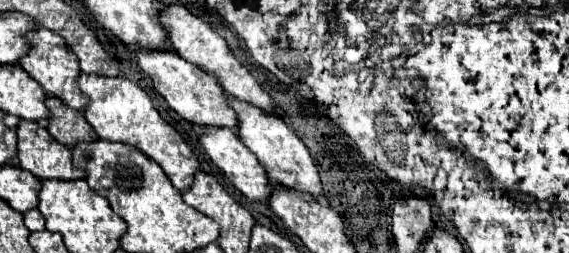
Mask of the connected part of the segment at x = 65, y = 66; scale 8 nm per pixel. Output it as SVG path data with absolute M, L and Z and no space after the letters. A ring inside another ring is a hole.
M39 28L35 32L29 32L27 34L29 42L33 44L31 46L31 52L21 58L21 68L31 74L33 80L37 80L41 84L41 88L47 92L47 94L53 94L57 96L59 100L63 100L69 108L75 108L75 110L83 110L87 106L87 98L85 94L79 90L77 86L77 76L81 74L81 68L79 68L79 62L77 62L77 56L69 50L69 46L65 44L65 40L59 36L59 34L53 34L51 30L47 28Z

